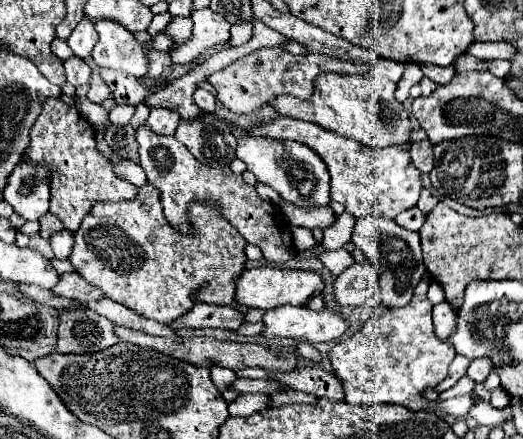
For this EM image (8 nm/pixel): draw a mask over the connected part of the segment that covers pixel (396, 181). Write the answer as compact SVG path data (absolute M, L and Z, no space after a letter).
M278 118L268 124L262 122L260 126L252 128L252 132L272 136L278 140L296 140L316 150L330 170L332 200L344 204L346 212L350 212L356 218L362 218L368 214L396 218L402 210L412 208L418 202L422 182L420 182L420 174L416 166L410 160L408 142L392 144L386 148L370 148L354 138L332 134L330 130L318 124L298 120L298 118Z

